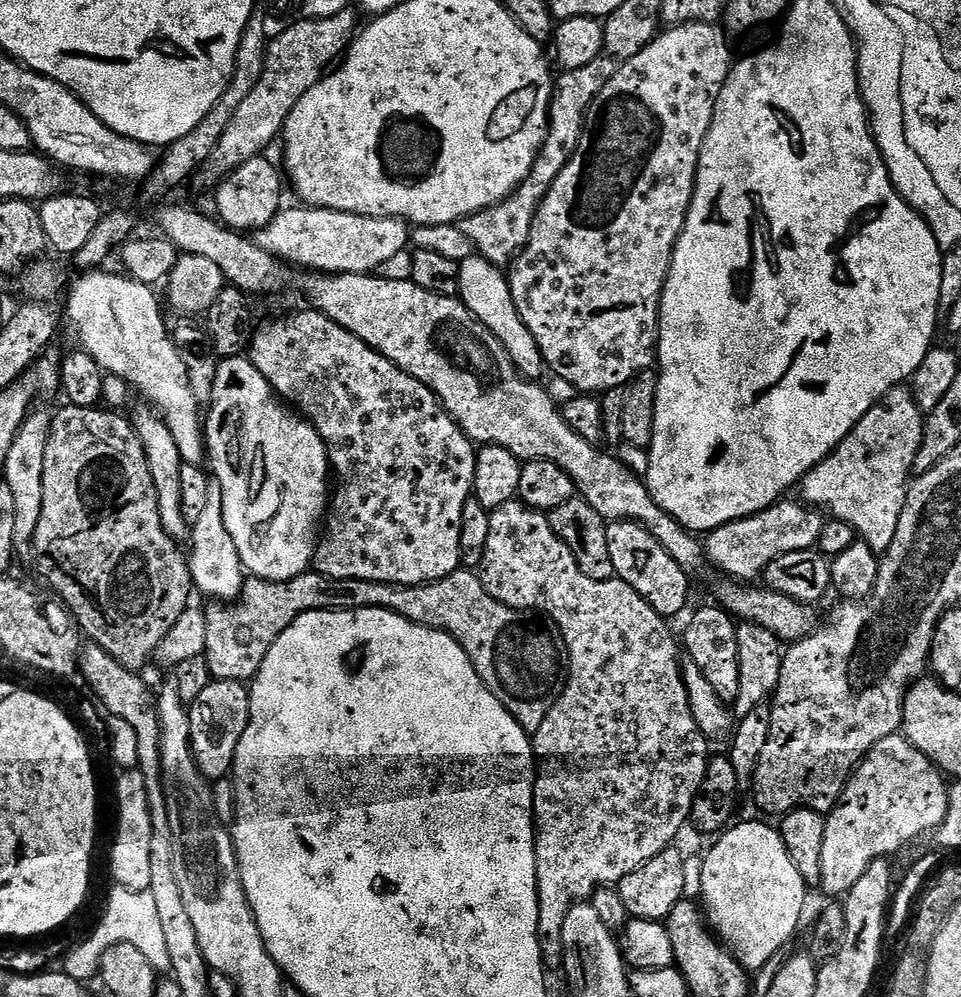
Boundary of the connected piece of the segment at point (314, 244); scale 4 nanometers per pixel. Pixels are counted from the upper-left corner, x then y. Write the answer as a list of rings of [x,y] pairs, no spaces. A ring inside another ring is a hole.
[[[285,207],[271,222],[255,233],[254,241],[277,260],[300,270],[325,274],[338,272],[375,273],[382,262],[405,251],[410,244],[410,228],[403,220],[359,216],[329,208]]]

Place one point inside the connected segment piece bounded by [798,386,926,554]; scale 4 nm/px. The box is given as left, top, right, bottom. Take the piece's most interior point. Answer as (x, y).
(864, 482)

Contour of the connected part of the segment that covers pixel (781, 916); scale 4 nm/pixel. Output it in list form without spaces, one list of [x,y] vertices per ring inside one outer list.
[[[740,824],[729,827],[708,852],[700,868],[700,896],[704,899],[702,912],[711,931],[730,949],[736,961],[746,970],[759,970],[766,962],[777,959],[788,939],[796,932],[804,916],[804,899],[810,895],[802,882],[802,874],[786,850],[786,842],[779,831],[768,824]]]

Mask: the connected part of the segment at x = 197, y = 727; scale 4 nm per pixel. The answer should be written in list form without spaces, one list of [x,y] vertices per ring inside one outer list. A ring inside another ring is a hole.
[[[213,679],[202,694],[188,705],[192,753],[198,762],[198,770],[202,770],[210,782],[225,779],[232,771],[238,742],[242,742],[242,734],[246,734],[250,718],[249,691],[249,685],[239,680]]]

